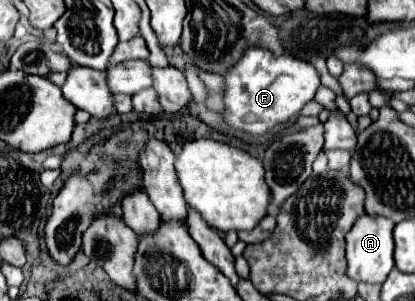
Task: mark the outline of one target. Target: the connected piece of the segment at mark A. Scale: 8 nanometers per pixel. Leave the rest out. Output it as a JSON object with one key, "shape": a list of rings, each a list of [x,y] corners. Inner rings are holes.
{"shape":[[[363,213],[353,227],[349,229],[345,241],[347,241],[347,263],[349,263],[349,275],[355,281],[367,281],[367,283],[383,283],[389,275],[389,271],[395,267],[393,263],[393,227],[387,217],[373,217]]]}

